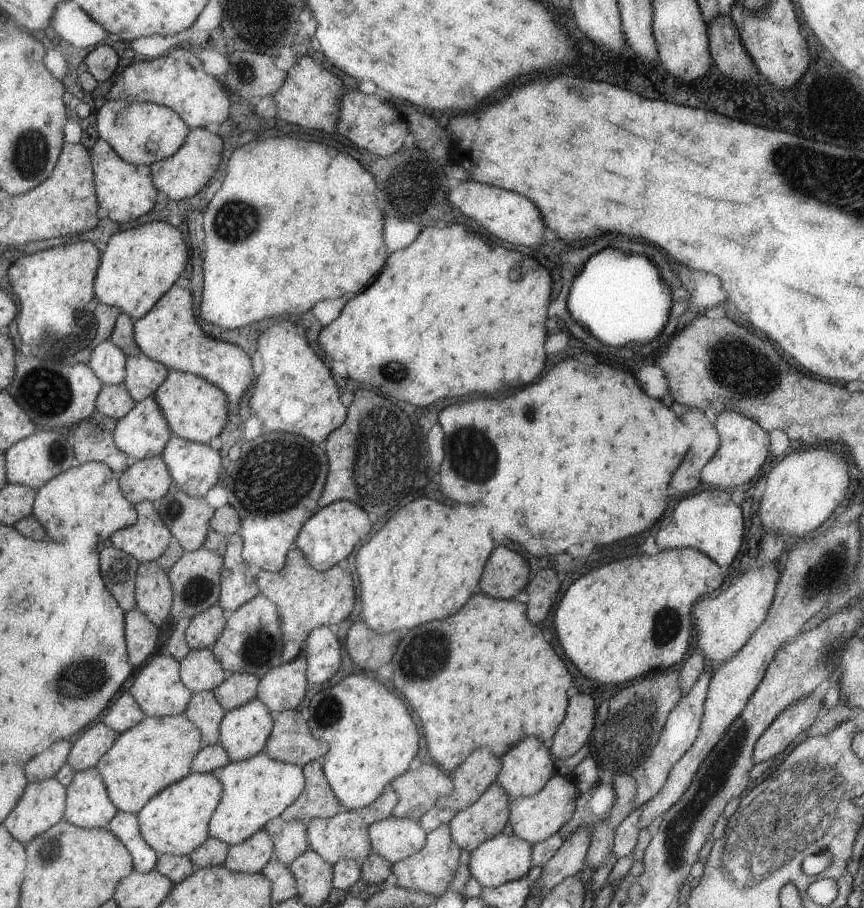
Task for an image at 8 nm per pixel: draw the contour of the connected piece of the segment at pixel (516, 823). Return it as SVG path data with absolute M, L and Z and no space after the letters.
M554 774L549 777L539 792L531 796L510 799L508 802L508 821L512 834L530 845L549 838L552 834L557 833L573 814L578 794L579 790L570 776Z

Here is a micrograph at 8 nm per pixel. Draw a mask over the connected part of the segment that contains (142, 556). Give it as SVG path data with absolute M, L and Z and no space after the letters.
M141 501L134 507L135 524L116 530L109 535L108 540L138 563L154 561L168 547L172 534L159 518L154 502Z

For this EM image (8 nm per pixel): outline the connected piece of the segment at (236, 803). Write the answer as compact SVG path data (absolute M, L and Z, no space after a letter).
M261 753L242 761L229 761L225 766L213 769L210 773L222 784L223 792L221 800L211 813L208 822L208 836L228 845L236 845L247 840L254 832L261 830L268 820L279 817L281 811L300 795L304 787L302 767L273 760Z

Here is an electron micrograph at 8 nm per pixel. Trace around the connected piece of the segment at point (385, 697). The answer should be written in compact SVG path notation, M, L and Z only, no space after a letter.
M345 676L333 686L310 693L305 703L309 712L306 723L311 736L328 744L327 752L323 755L321 770L342 809L360 809L371 804L388 789L390 782L396 776L409 769L409 762L419 748L417 728L401 698L397 698L379 682L365 676Z

